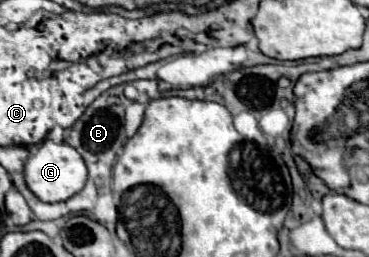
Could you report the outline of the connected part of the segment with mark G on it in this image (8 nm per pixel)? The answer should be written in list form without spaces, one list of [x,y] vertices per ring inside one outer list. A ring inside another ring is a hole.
[[[52,140],[42,142],[38,152],[34,156],[30,156],[26,166],[24,166],[26,186],[42,202],[64,202],[64,200],[68,200],[70,196],[74,196],[76,192],[80,192],[84,188],[86,178],[88,178],[88,170],[86,170],[82,156],[72,146],[68,146],[64,142],[62,144],[56,144]]]

